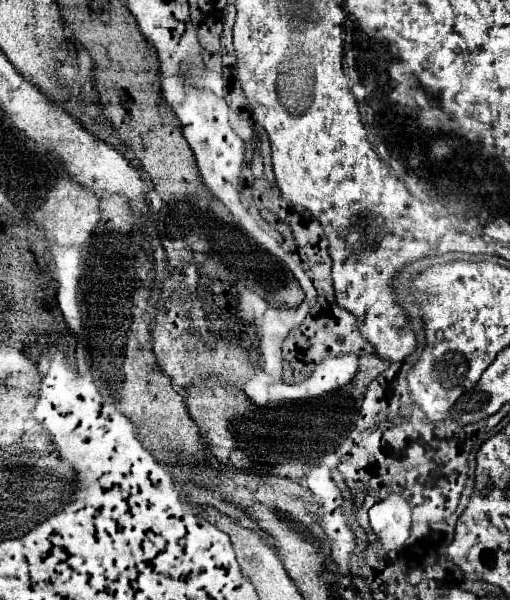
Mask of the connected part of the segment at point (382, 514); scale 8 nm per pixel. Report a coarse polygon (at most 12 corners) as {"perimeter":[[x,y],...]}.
{"perimeter":[[388,495],[370,509],[370,525],[388,553],[406,543],[412,507]]}

